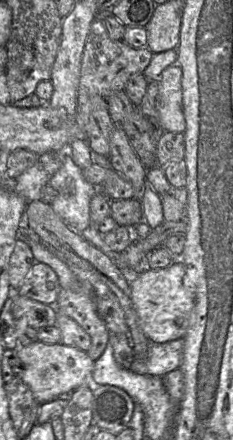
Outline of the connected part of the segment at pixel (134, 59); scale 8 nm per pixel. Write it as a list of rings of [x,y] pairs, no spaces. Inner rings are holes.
[[[97,16],[91,24],[84,47],[78,93],[79,90],[83,90],[83,92],[98,94],[106,99],[116,91],[125,90],[127,81],[133,75],[144,72],[152,55],[148,47],[134,48],[123,40],[111,39],[104,18]]]

